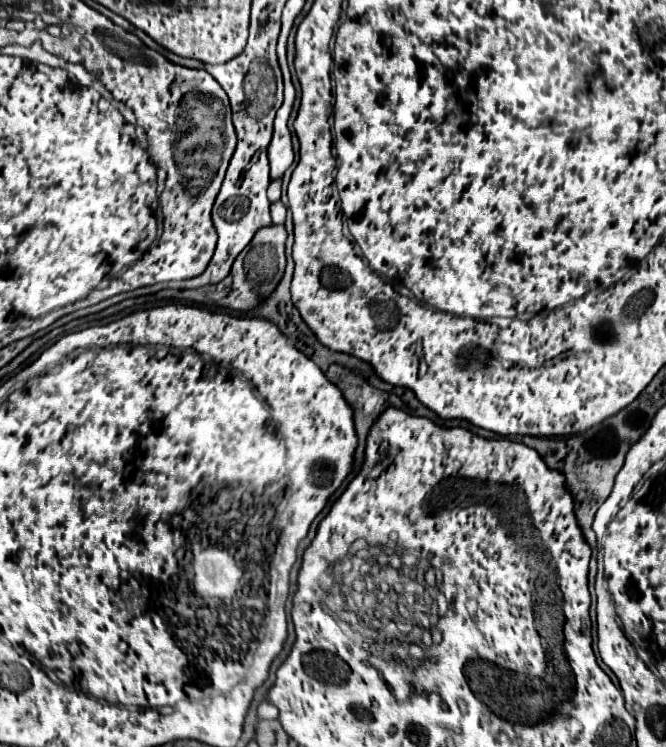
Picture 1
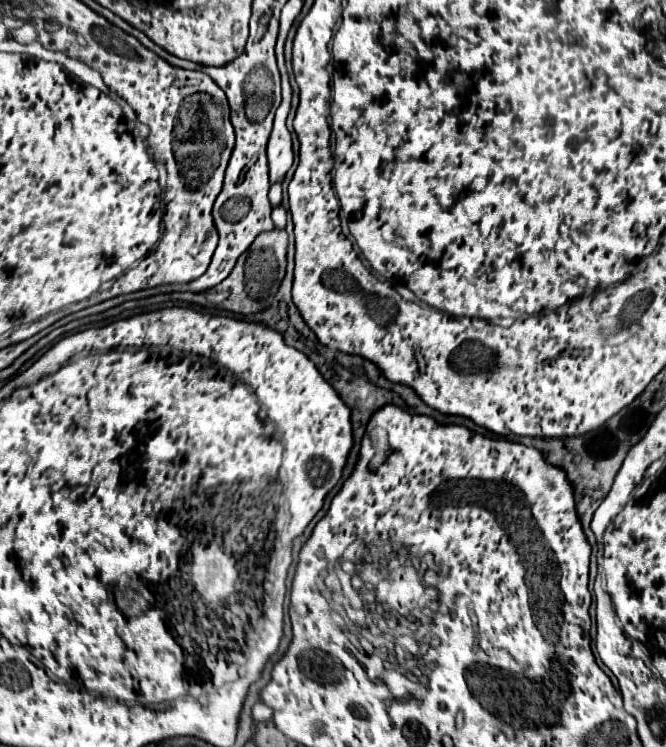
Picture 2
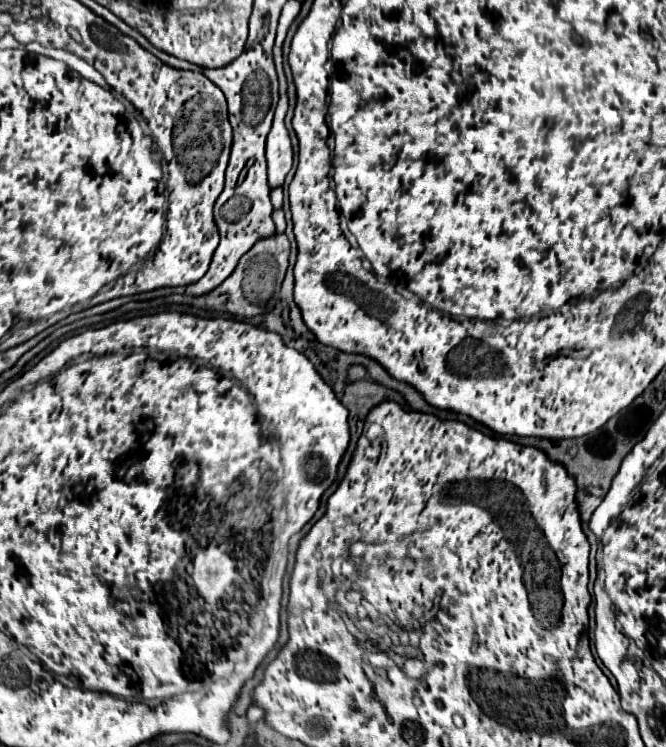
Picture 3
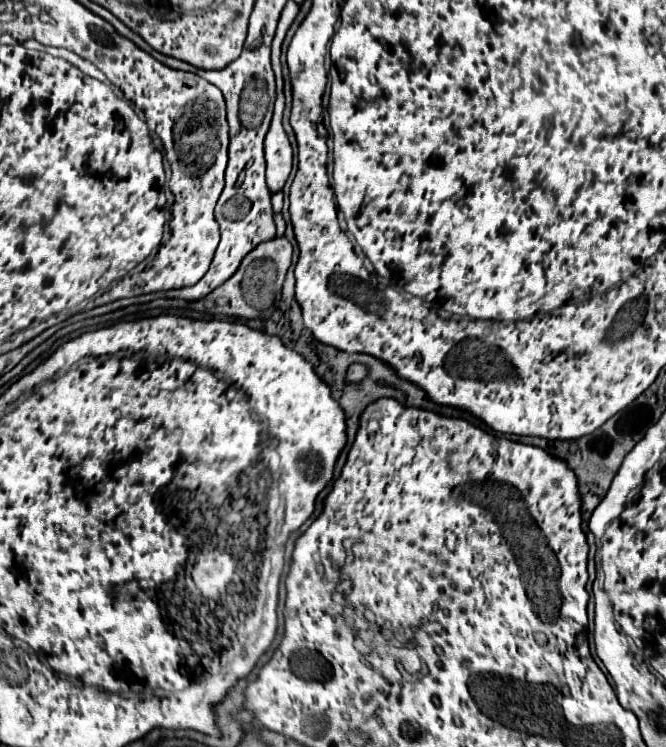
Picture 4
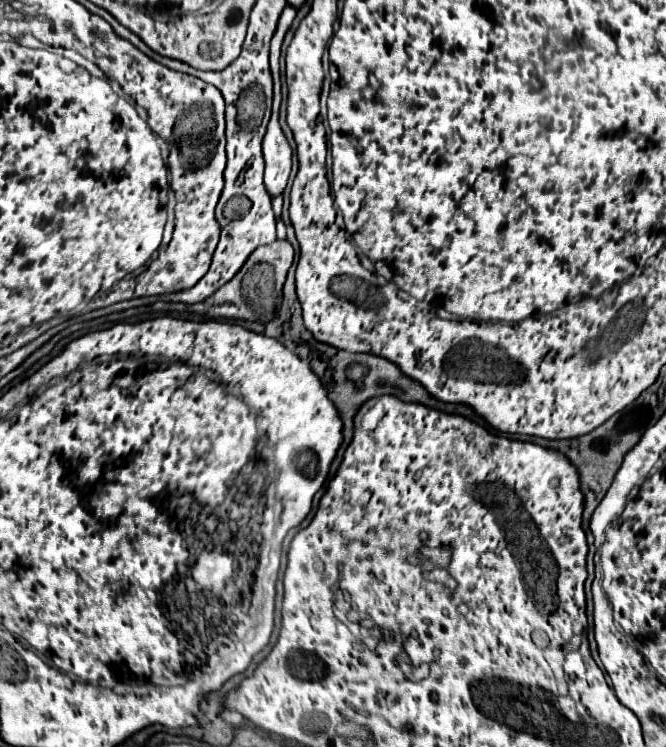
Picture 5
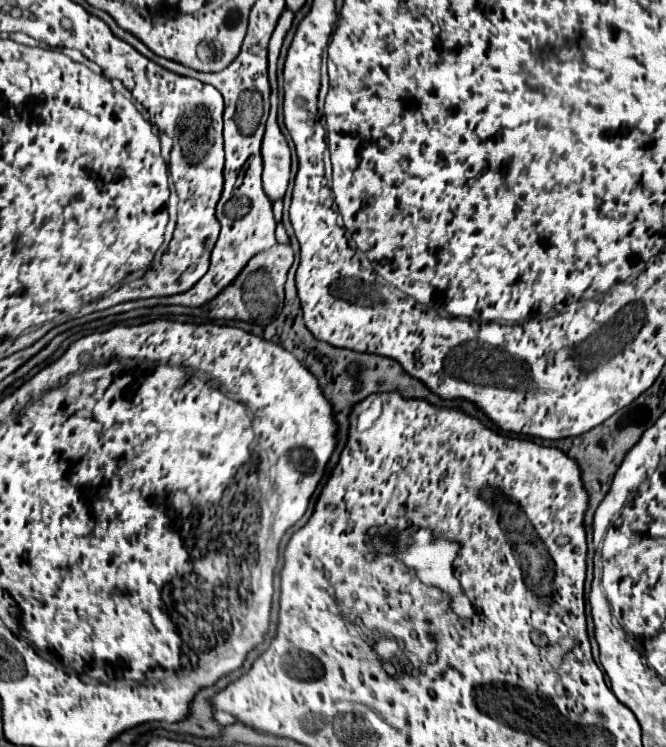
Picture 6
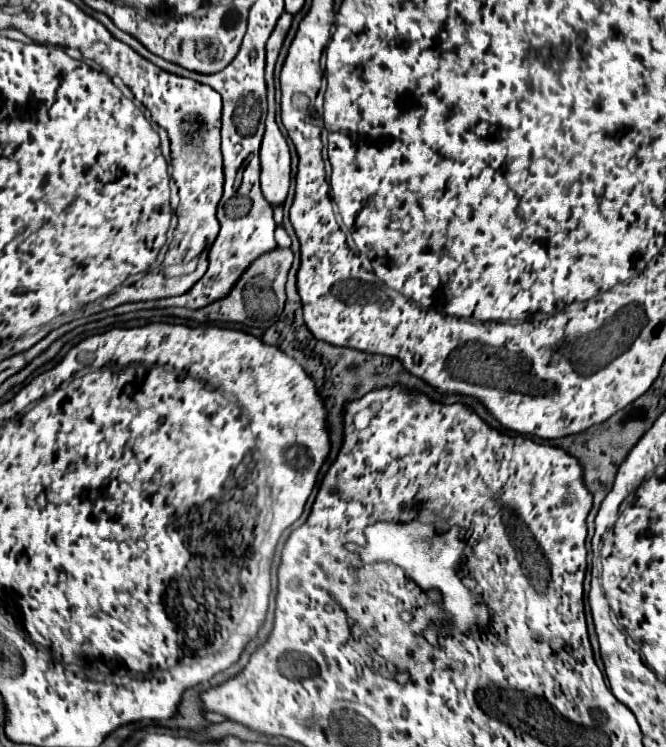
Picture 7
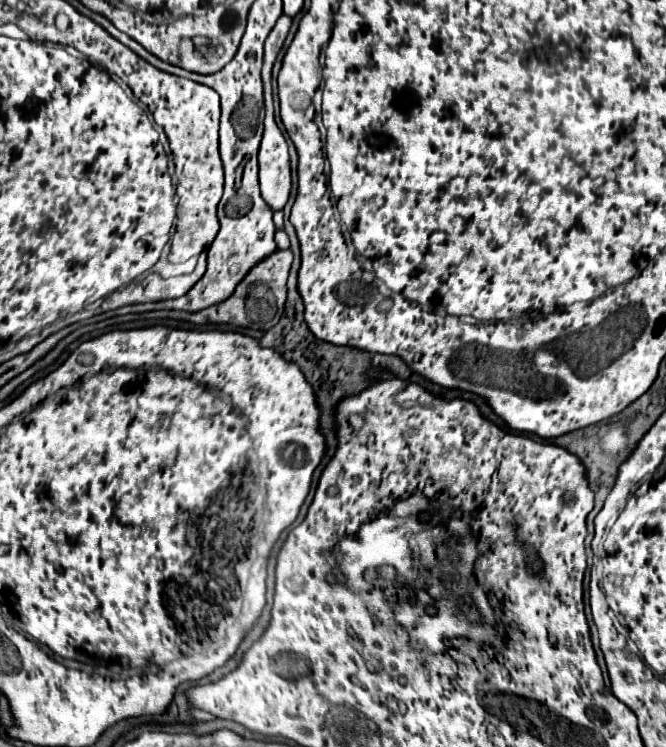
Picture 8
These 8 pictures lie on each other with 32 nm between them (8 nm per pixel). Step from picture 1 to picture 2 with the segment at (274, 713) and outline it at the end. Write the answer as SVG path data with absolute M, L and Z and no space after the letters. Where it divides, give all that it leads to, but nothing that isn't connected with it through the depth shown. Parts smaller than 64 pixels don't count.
M258 702L252 712L252 718L255 723L268 721L272 719L273 710L261 702Z

